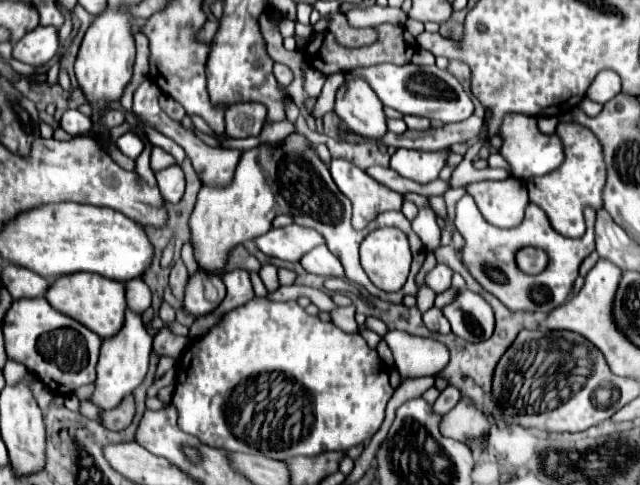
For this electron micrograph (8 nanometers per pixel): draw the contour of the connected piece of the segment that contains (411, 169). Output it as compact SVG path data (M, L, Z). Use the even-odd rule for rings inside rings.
M401 148L391 156L391 168L419 184L429 184L437 180L445 162L447 160L443 152L417 152Z

